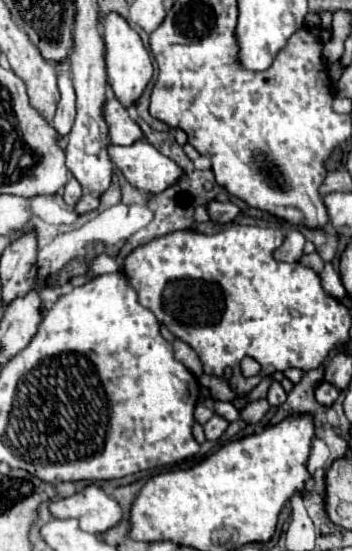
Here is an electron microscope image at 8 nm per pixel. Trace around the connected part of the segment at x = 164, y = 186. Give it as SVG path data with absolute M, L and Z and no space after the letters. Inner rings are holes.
M146 140L134 146L110 144L110 158L126 180L146 194L160 194L184 178L184 170Z

